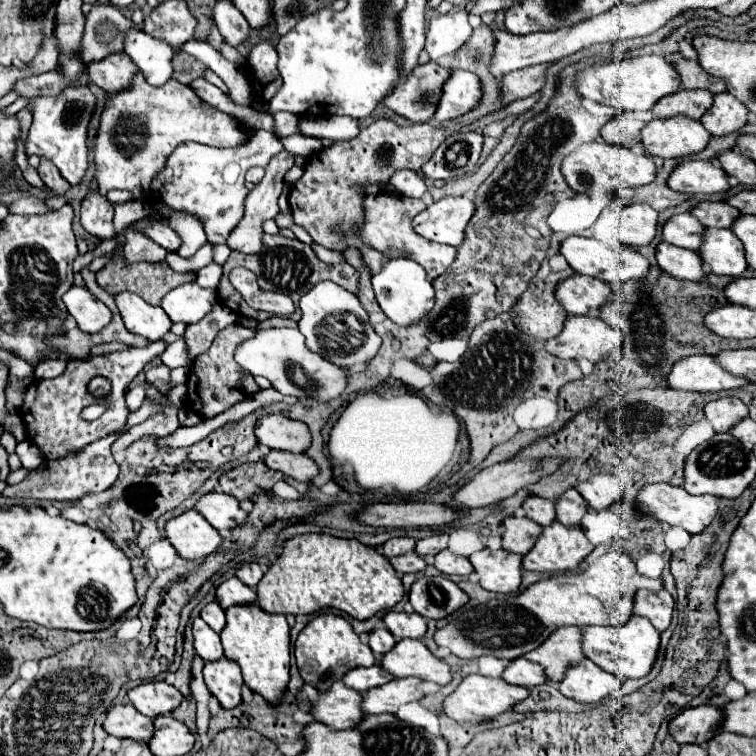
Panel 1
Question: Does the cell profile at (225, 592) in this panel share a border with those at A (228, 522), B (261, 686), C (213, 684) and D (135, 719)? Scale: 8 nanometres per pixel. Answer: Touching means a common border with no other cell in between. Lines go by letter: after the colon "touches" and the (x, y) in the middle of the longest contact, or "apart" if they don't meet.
A: apart
B: touches (240, 604)
C: apart
D: apart

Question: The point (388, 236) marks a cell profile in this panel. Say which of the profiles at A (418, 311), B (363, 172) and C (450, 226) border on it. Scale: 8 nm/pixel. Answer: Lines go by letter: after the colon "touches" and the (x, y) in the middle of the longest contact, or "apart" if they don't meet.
A: touches (414, 262)
B: touches (360, 233)
C: touches (424, 236)

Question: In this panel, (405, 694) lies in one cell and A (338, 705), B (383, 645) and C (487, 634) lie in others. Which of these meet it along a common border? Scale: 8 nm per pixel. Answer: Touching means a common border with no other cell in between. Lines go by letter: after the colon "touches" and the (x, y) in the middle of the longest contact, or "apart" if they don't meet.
A: touches (361, 704)
B: apart
C: apart

